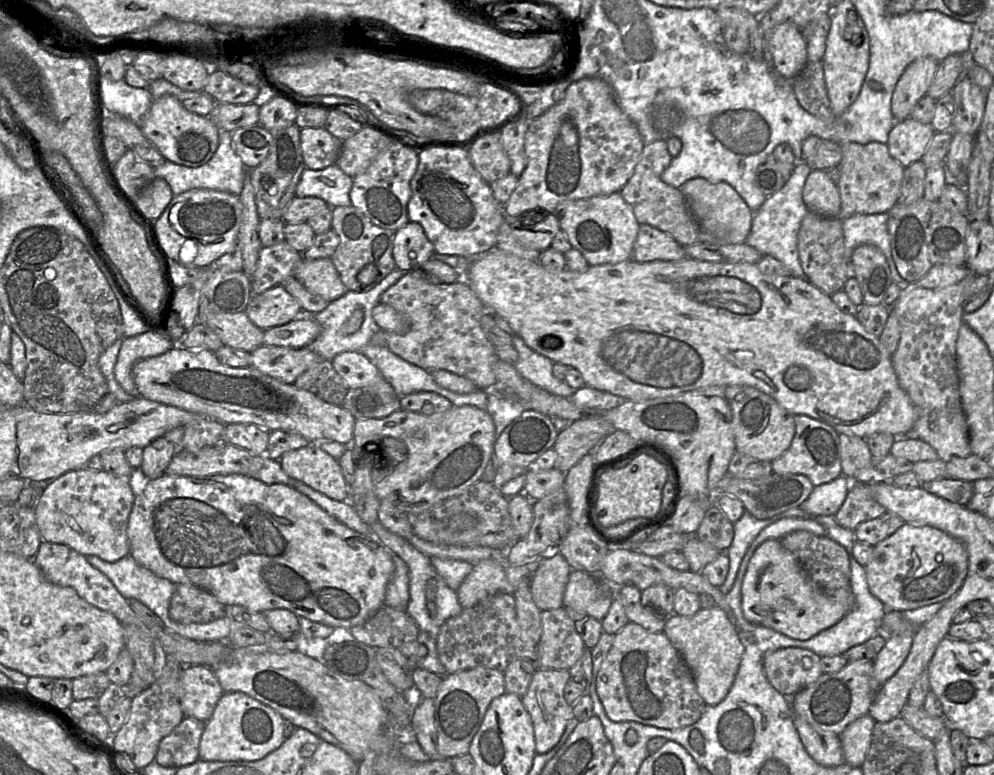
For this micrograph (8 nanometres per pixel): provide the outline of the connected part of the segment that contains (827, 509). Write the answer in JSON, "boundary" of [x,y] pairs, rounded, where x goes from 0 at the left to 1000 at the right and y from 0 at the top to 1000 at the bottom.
{"boundary":[[[846,613],[836,622],[820,627],[804,654],[817,666],[839,666],[848,650],[855,626],[856,618]]]}

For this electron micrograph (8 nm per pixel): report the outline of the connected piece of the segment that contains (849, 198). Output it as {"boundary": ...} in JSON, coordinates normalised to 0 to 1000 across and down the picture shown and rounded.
{"boundary":[[[848,183],[843,186],[847,194],[847,206],[841,214],[845,218],[842,240],[846,255],[846,270],[842,280],[849,284],[860,276],[893,275],[905,253],[910,215],[895,200],[893,187],[890,185]]]}

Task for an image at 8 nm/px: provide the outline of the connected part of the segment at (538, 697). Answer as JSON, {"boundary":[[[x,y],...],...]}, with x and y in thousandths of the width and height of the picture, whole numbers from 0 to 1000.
{"boundary":[[[541,863],[525,899],[525,906],[532,920],[538,950],[539,972],[548,973],[563,956],[571,933],[577,926],[576,912],[567,899],[567,889],[574,877],[572,865]]]}

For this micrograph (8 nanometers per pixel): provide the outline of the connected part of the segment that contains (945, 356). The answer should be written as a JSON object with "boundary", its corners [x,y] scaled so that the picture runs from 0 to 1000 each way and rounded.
{"boundary":[[[940,342],[930,357],[907,373],[902,388],[894,396],[900,403],[906,425],[903,448],[897,458],[897,471],[905,499],[916,515],[923,533],[918,556],[909,564],[931,569],[943,583],[944,592],[950,596],[978,586],[974,548],[965,507],[962,440],[969,415],[970,372],[980,355],[982,354],[973,343]]]}

